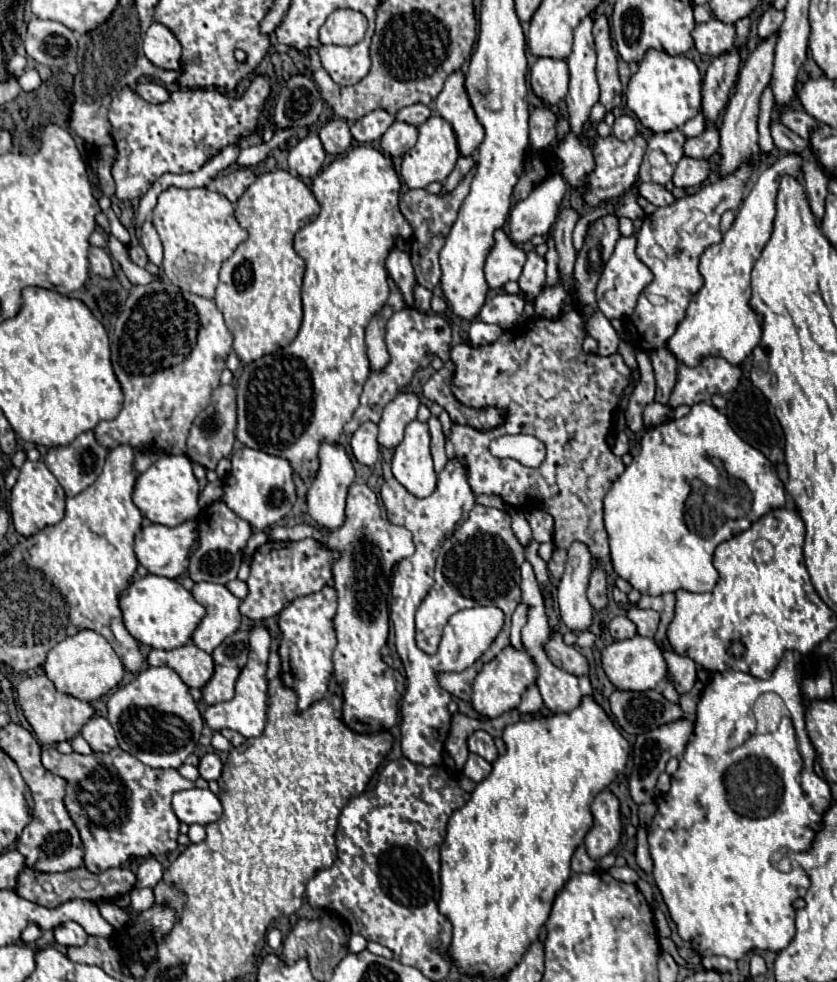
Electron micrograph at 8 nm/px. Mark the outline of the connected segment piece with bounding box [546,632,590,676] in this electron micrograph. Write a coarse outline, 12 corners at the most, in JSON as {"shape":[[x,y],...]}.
{"shape":[[550,634],[546,654],[554,666],[588,676],[588,660],[562,634]]}

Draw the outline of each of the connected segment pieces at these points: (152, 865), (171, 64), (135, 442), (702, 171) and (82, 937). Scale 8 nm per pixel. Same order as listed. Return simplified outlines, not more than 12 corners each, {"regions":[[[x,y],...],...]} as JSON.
{"regions":[[[146,858],[138,868],[134,888],[154,888],[162,878],[162,864]],[[160,22],[144,36],[146,58],[164,70],[180,68],[182,46]],[[132,286],[114,326],[124,404],[94,428],[186,456],[232,334],[214,300]],[[682,158],[674,186],[700,186],[716,166],[710,160]],[[76,922],[54,928],[62,946],[84,946],[88,934]]]}

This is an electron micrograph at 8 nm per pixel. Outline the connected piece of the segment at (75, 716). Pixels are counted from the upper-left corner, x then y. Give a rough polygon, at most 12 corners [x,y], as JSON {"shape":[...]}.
{"shape":[[46,674],[18,686],[40,744],[80,734],[94,708],[54,688]]}

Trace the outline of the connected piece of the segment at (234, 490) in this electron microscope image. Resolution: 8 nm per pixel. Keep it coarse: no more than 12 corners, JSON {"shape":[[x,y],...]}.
{"shape":[[242,446],[222,502],[252,530],[296,502],[290,462]]}

